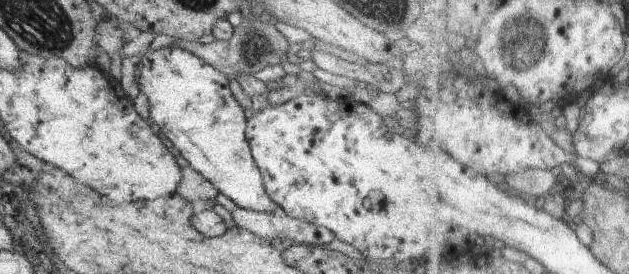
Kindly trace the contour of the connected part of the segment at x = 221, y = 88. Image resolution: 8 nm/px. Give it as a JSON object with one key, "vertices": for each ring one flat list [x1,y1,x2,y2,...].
{"vertices":[[166,47,147,51,138,63,140,71,138,86,149,102,149,121,174,144,174,152,182,155,190,167,201,174,218,192,230,198,241,209,259,213,282,213,280,206,268,198,260,170,252,158,248,139,245,135,247,119,250,116,230,91,230,78,206,64,201,58,180,47]]}

